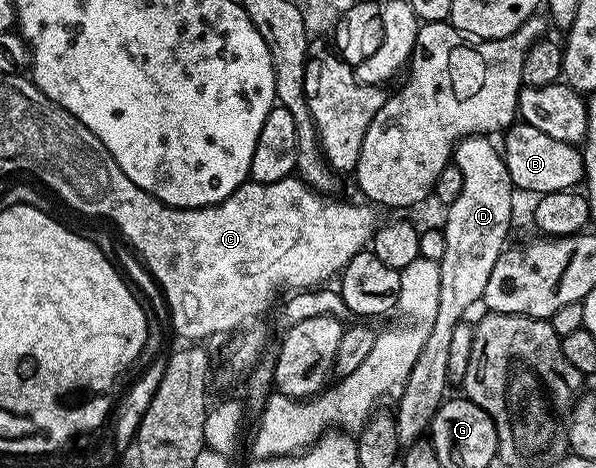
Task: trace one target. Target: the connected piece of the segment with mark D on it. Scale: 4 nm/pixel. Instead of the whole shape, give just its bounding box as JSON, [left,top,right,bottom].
[395,135,514,445]

